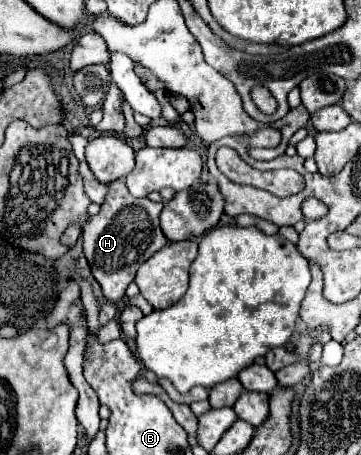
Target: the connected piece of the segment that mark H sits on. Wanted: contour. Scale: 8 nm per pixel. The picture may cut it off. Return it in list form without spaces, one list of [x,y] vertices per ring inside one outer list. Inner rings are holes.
[[[116,180],[110,184],[100,212],[90,216],[90,220],[84,224],[84,254],[90,264],[92,276],[102,286],[108,302],[118,304],[124,298],[128,284],[134,280],[140,264],[144,264],[154,252],[168,244],[168,238],[160,228],[162,206],[162,202],[150,202],[148,198],[130,196],[126,184],[122,180]]]

